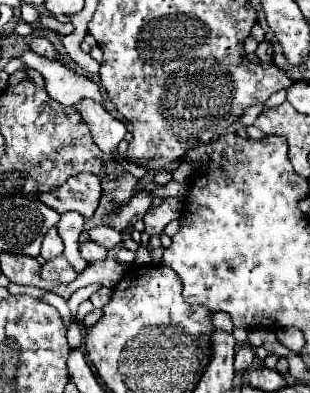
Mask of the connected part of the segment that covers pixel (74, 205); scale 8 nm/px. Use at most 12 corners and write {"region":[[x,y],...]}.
{"region":[[79,173],[59,189],[39,193],[57,213],[89,219],[101,199],[99,177]]}

